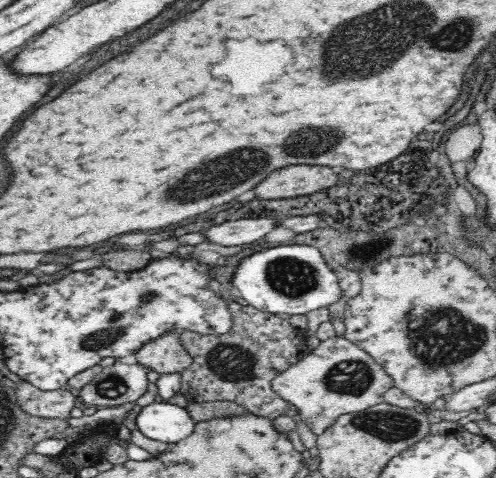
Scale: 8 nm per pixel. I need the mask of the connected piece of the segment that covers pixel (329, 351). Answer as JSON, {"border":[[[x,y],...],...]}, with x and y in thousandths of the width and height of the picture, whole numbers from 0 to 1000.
{"border":[[[681,701],[645,713],[643,722],[633,732],[625,732],[595,766],[573,774],[548,795],[552,820],[597,854],[595,870],[609,877],[639,912],[659,900],[661,891],[669,891],[688,866],[724,864],[776,843],[772,826],[790,812],[796,812],[794,799],[774,780],[766,759],[758,759],[722,722]]]}

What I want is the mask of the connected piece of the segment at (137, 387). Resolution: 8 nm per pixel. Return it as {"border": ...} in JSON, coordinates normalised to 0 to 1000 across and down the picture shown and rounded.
{"border":[[[232,751],[230,762],[206,768],[169,812],[161,812],[165,849],[234,851],[276,839],[296,820],[298,772],[286,762],[250,762]]]}

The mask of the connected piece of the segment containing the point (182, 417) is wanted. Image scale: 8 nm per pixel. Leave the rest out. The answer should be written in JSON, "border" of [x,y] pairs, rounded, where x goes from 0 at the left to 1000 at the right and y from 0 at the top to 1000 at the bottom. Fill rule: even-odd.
{"border":[[[327,839],[288,854],[274,885],[278,900],[300,918],[355,927],[391,906],[397,881],[375,854]]]}

